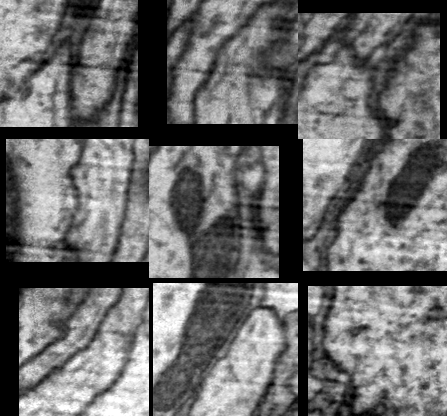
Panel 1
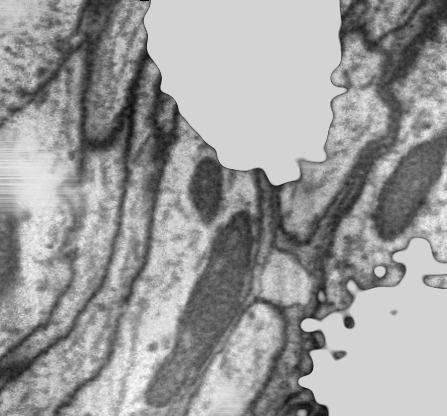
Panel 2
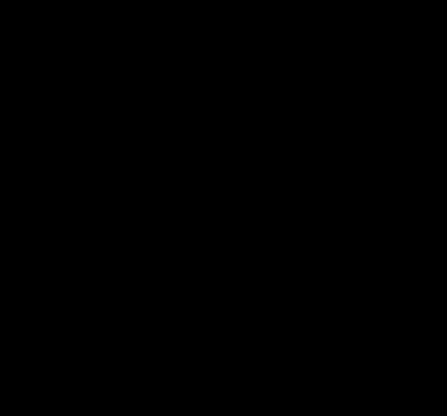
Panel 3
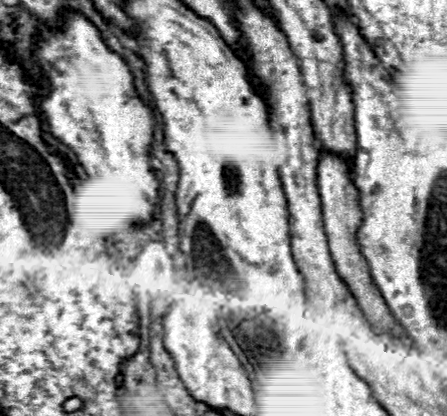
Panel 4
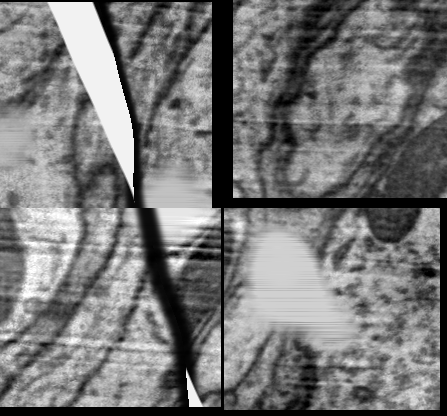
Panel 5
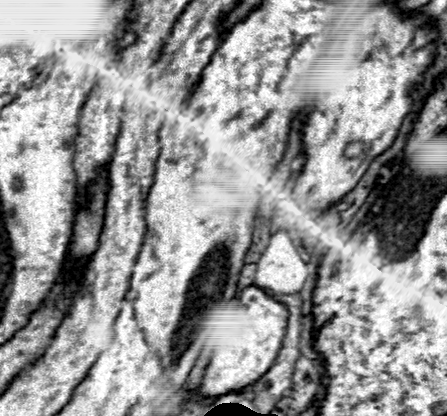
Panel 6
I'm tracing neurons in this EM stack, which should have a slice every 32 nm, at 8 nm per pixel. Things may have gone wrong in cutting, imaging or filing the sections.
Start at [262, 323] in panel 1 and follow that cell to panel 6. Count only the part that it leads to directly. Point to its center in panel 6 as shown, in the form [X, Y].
[241, 355]

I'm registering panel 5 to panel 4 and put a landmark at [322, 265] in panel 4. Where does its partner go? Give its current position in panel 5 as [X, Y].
[123, 261]

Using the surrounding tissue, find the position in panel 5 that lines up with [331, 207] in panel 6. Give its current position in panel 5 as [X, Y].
[332, 186]

